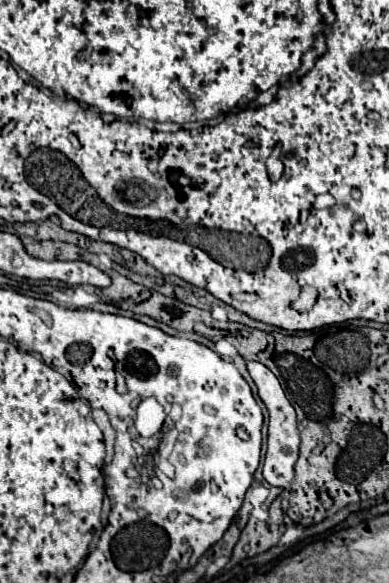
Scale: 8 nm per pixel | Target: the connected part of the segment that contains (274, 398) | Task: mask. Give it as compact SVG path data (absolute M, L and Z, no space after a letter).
M248 362L248 372L258 388L258 396L264 402L268 410L268 450L264 458L264 480L272 486L286 486L294 478L294 462L298 460L298 446L300 446L300 434L296 428L296 412L292 404L288 402L278 378L260 362Z

